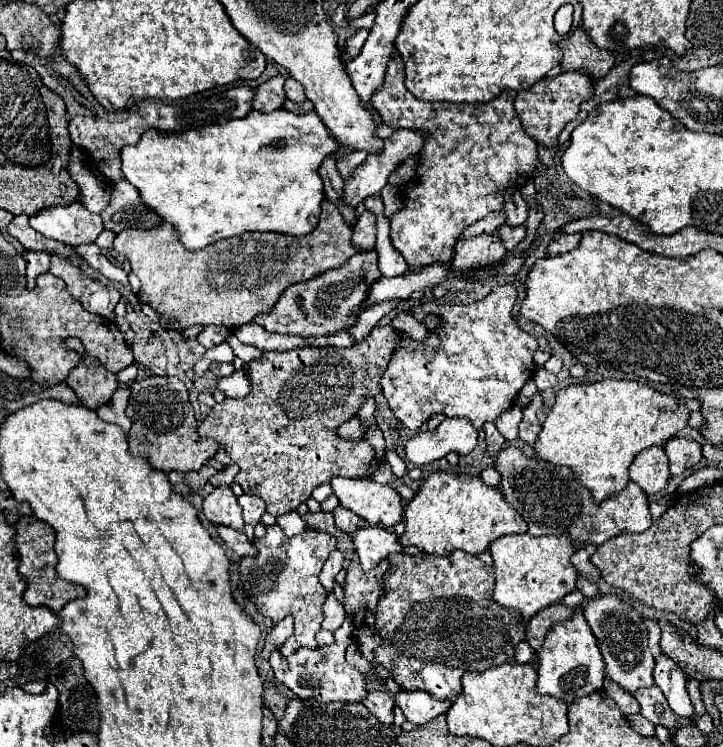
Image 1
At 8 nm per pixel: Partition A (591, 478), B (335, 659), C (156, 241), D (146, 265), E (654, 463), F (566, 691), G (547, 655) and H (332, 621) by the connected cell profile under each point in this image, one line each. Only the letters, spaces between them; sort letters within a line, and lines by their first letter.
A
B
C D
E
F G
H

